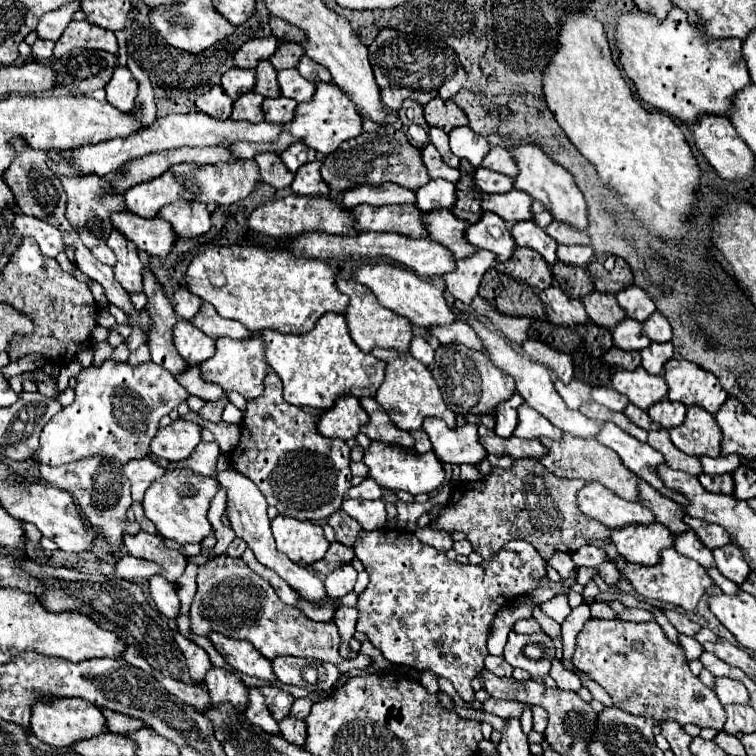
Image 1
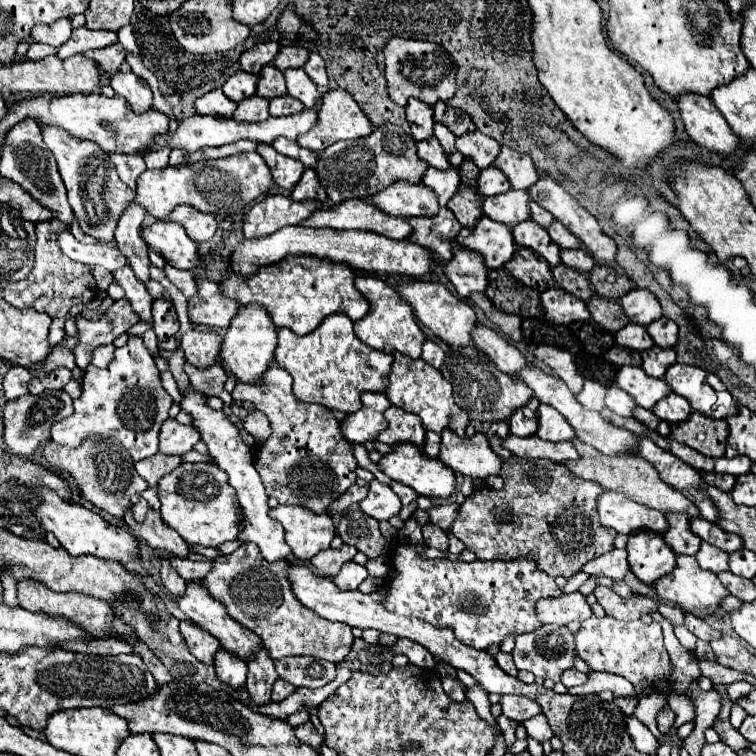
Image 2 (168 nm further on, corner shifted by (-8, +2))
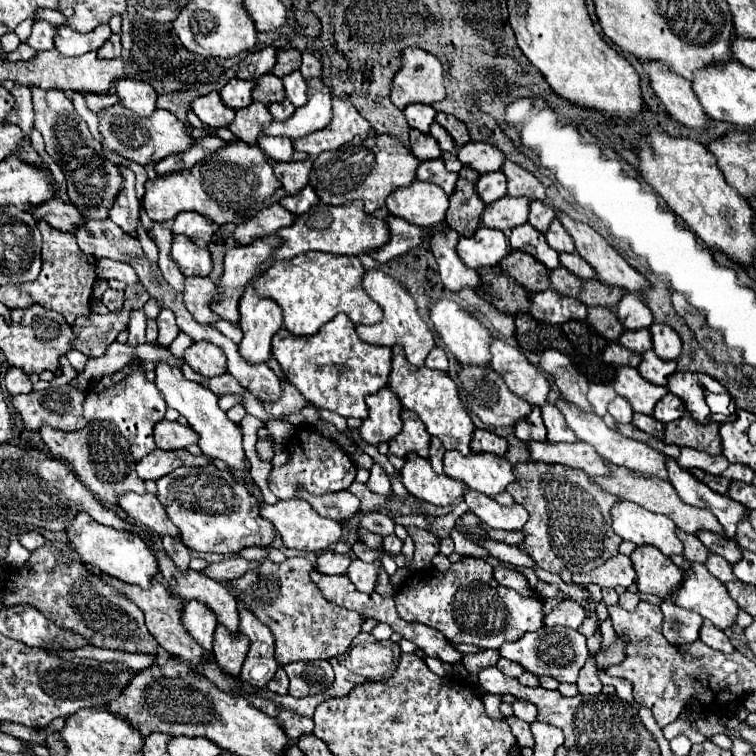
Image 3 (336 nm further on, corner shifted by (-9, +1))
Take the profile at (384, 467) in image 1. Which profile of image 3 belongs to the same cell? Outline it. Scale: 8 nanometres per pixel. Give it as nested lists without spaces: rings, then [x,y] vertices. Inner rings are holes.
[[[414,452],[406,456],[400,476],[412,496],[436,506],[450,506],[468,490],[464,482],[448,478],[446,474],[436,474],[430,462]]]

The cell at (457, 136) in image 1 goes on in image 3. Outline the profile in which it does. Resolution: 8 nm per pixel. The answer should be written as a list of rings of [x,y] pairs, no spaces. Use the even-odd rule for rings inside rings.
[[[468,142],[460,148],[458,160],[474,168],[478,174],[486,174],[486,172],[500,170],[504,162],[504,154],[496,146],[486,142]]]

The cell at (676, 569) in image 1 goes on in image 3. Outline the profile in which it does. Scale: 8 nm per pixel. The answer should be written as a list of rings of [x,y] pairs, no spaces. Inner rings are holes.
[[[692,562],[686,578],[668,598],[680,608],[694,610],[720,630],[732,626],[738,614],[738,604],[732,600],[726,586],[698,562]]]

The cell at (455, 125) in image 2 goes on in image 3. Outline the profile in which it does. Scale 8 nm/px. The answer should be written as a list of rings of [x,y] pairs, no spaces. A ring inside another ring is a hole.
[[[438,112],[438,114],[436,114],[436,122],[442,124],[442,126],[450,132],[450,136],[454,138],[454,142],[456,142],[458,146],[464,146],[466,142],[470,142],[470,134],[468,134],[466,124],[464,124],[462,120],[458,120],[456,116],[450,116],[450,114],[444,114],[444,112]]]

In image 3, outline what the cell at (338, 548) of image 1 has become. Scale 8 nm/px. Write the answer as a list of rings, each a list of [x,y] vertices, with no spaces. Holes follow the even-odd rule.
[[[324,550],[318,556],[316,570],[322,574],[346,574],[346,568],[350,566],[352,558],[350,554],[338,554],[334,550]]]

